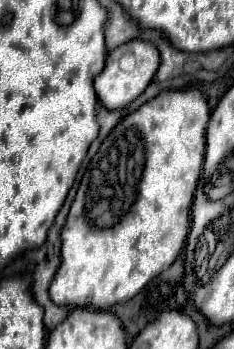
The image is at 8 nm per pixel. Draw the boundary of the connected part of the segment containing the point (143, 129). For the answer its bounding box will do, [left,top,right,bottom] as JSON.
[50,87,210,309]

